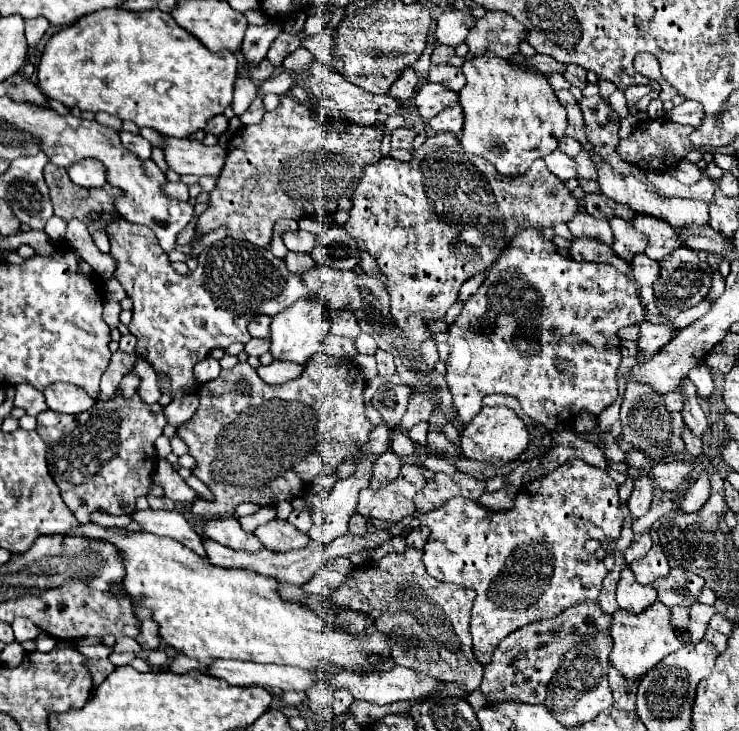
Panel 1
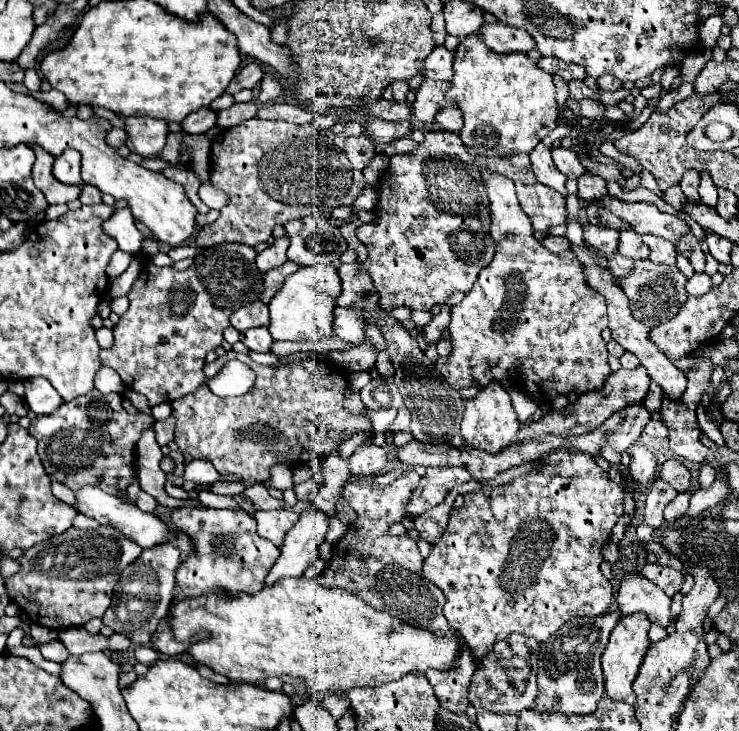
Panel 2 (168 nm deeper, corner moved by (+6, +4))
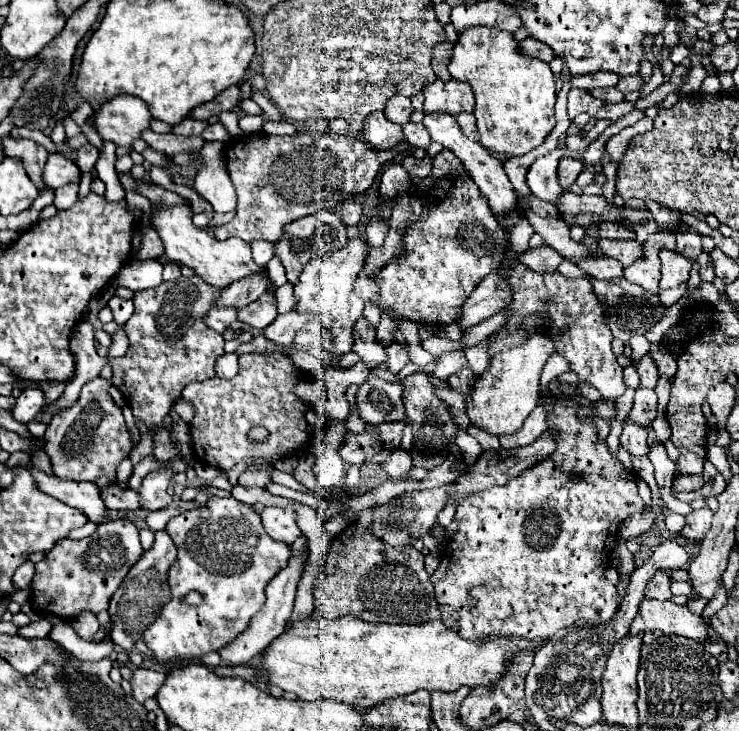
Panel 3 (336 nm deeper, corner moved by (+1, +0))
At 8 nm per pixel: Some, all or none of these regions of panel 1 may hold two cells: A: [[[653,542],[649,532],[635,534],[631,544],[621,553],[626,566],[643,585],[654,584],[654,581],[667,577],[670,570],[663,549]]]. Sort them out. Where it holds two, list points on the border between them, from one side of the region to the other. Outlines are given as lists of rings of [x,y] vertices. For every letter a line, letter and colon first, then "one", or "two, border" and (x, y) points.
A: two, border (653, 543), (642, 556), (638, 557), (628, 566)

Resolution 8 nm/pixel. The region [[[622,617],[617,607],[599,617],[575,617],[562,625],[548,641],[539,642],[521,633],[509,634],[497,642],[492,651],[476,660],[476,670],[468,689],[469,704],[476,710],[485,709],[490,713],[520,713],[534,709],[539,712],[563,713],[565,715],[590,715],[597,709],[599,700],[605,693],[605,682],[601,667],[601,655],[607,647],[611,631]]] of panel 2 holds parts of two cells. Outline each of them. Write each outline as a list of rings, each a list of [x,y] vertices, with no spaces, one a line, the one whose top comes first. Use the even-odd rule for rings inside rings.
[[[617,607],[599,617],[575,617],[562,625],[548,641],[540,642],[536,676],[538,695],[534,710],[565,715],[590,715],[595,712],[605,693],[601,655],[621,617],[621,610]]]
[[[521,633],[509,634],[503,641],[497,642],[492,651],[480,660],[476,660],[476,670],[468,689],[469,704],[476,710],[485,709],[490,713],[520,713],[521,710],[536,707],[538,688],[537,656],[540,656],[540,642]]]

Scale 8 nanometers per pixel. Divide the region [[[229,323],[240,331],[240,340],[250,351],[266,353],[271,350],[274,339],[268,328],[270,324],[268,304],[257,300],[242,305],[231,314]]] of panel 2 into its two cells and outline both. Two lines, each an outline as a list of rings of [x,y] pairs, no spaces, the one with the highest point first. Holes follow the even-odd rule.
[[[258,300],[254,303],[242,305],[240,309],[229,317],[230,326],[237,331],[244,332],[254,327],[268,326],[270,324],[270,312],[268,304],[260,303]]]
[[[268,326],[254,327],[254,329],[240,332],[240,340],[250,351],[260,353],[270,351],[274,343]]]

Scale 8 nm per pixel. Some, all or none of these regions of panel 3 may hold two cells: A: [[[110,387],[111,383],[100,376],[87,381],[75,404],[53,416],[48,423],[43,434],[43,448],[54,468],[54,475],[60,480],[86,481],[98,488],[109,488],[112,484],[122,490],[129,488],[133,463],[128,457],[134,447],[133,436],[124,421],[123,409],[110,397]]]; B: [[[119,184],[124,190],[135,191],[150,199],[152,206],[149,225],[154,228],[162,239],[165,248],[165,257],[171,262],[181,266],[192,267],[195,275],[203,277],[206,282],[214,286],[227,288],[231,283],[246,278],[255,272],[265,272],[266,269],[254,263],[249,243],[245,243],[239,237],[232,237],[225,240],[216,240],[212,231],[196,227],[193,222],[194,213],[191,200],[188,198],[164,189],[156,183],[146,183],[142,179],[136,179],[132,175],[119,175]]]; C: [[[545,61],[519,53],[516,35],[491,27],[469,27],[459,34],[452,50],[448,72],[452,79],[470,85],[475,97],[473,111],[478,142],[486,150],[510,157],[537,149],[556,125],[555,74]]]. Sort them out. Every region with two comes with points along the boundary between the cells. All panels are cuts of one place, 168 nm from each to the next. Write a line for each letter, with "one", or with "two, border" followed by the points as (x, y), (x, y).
A: two, border (127, 459), (117, 466), (117, 483)
B: one
C: one

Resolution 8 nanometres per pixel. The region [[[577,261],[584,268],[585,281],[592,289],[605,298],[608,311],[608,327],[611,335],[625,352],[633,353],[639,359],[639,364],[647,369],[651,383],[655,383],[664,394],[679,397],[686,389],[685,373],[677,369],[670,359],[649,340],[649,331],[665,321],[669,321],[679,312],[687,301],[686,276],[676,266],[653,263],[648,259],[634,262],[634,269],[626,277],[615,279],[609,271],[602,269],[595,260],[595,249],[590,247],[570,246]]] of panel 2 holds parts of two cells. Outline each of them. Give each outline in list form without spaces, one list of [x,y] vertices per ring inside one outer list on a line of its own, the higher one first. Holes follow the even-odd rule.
[[[572,245],[570,246],[570,249],[575,253],[577,261],[579,261],[582,268],[584,268],[585,281],[588,281],[588,285],[592,286],[592,289],[596,289],[597,293],[605,298],[608,311],[608,327],[611,330],[613,339],[625,349],[625,352],[633,353],[633,355],[637,356],[640,366],[647,369],[647,374],[651,383],[660,386],[662,391],[664,391],[664,394],[675,398],[679,397],[686,389],[687,379],[685,378],[685,373],[680,371],[680,369],[677,369],[673,365],[673,362],[671,362],[670,359],[667,359],[665,354],[649,340],[648,335],[650,327],[644,325],[644,322],[636,321],[636,318],[633,318],[632,308],[629,306],[628,297],[625,296],[625,293],[620,289],[620,286],[617,285],[616,279],[610,272],[599,266],[599,263],[595,260],[595,256],[597,255],[595,249],[590,247],[581,248]]]
[[[648,259],[634,262],[634,269],[626,277],[616,279],[625,296],[629,299],[629,306],[632,308],[633,318],[636,321],[644,322],[648,327],[657,327],[665,321],[669,321],[679,312],[687,301],[686,276],[676,266],[667,266],[653,263]]]

